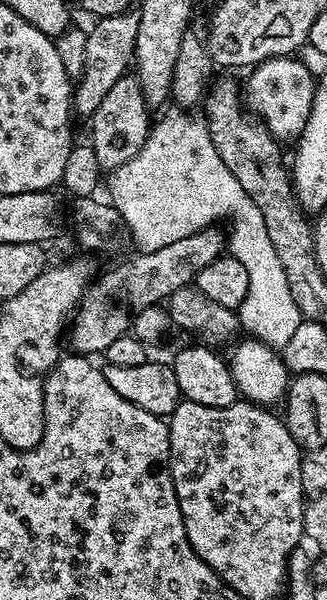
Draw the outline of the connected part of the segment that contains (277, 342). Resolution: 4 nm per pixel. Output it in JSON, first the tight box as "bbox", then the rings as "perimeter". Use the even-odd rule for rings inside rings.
{"bbox":[108,108,302,351],"perimeter":[[[175,108],[169,112],[165,118],[160,118],[151,123],[148,131],[148,139],[144,141],[144,147],[141,148],[136,155],[126,164],[122,164],[118,169],[111,171],[108,182],[108,190],[112,193],[110,202],[115,206],[120,214],[123,225],[128,225],[132,229],[134,237],[140,241],[139,249],[146,254],[153,254],[158,248],[166,248],[166,244],[174,244],[174,240],[182,240],[182,236],[190,236],[199,230],[209,229],[213,224],[220,224],[223,218],[232,217],[232,231],[229,229],[226,234],[226,246],[230,251],[231,257],[236,258],[242,264],[246,264],[246,273],[250,276],[250,288],[246,292],[246,300],[242,300],[239,309],[240,324],[245,331],[249,330],[251,337],[258,342],[264,342],[273,350],[283,351],[284,346],[290,341],[290,336],[294,336],[294,328],[298,328],[298,324],[302,321],[302,315],[298,304],[294,304],[294,296],[290,296],[290,288],[286,284],[286,275],[282,273],[282,263],[278,261],[278,256],[274,253],[274,244],[270,244],[270,235],[266,232],[266,224],[262,220],[262,212],[258,212],[258,208],[254,208],[254,200],[250,200],[250,196],[246,196],[246,192],[242,192],[242,184],[238,184],[238,180],[234,180],[230,168],[226,168],[226,164],[222,164],[222,156],[218,156],[218,148],[214,148],[214,140],[210,140],[210,132],[208,131],[207,121],[203,117],[191,118],[191,113],[185,112],[183,109]]]}

